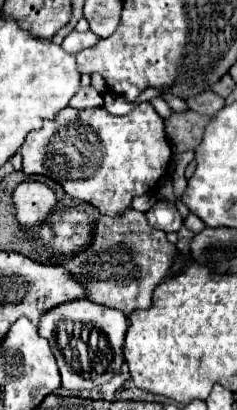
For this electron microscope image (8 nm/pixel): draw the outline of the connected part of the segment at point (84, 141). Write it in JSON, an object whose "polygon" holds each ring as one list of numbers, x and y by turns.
{"polygon":[[140,102,126,116,112,116,104,108,92,110,74,110,64,108,54,116,54,120,46,120,44,126,36,132,30,132,20,148,24,174,42,174,58,182,64,192,72,198,88,202,106,216,120,216,128,208,132,208,132,198,148,194,156,188,156,184,168,176,172,150,164,134,164,122,150,102]]}

